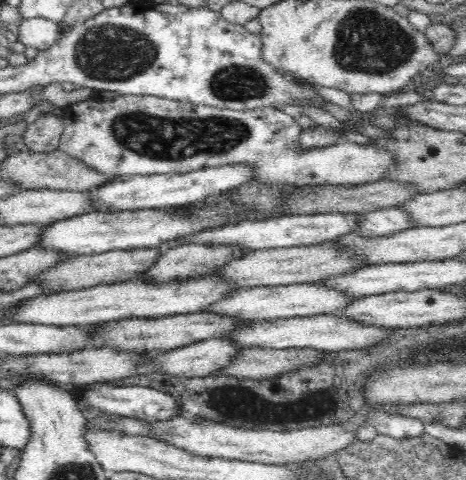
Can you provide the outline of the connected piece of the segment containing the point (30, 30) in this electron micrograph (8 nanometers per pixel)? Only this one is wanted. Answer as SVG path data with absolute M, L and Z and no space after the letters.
M47 18L23 19L18 29L16 39L25 47L37 48L38 52L49 49L62 33L59 23Z

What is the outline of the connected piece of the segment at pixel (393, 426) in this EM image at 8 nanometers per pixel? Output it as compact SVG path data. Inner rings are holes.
M367 411L368 423L378 429L378 434L388 435L395 439L416 438L424 434L424 423L417 418L404 417L382 411Z

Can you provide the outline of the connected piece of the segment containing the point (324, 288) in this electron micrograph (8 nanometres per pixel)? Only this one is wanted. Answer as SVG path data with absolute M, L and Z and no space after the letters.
M316 283L287 284L280 286L240 287L236 292L230 292L228 298L210 304L202 313L228 315L238 317L242 322L272 320L280 318L306 317L316 315L336 315L354 300L355 296L344 291L338 291L328 285Z

